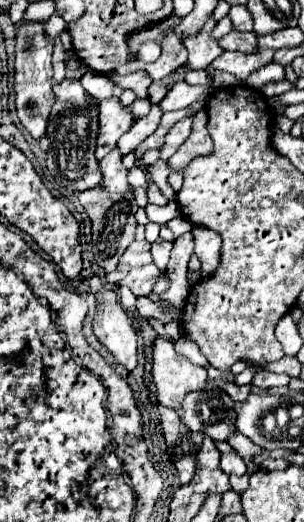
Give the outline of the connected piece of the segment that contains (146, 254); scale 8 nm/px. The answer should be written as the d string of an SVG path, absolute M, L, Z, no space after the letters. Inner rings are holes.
M143 240L143 242L131 242L129 248L125 250L125 254L121 256L119 264L117 264L117 270L113 270L113 272L107 274L107 282L115 284L121 278L125 278L131 268L149 264L151 262L151 252L149 250L151 250L151 244L147 240Z

